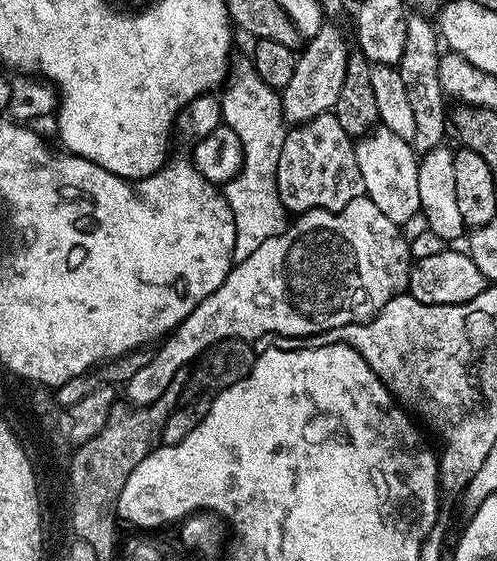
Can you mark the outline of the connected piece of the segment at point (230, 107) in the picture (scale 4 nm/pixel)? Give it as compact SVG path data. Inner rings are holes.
M244 60L237 66L235 63L230 78L231 81L223 87L219 95L220 112L223 125L229 126L238 136L244 159L240 172L229 182L223 183L222 193L234 216L236 239L232 260L233 263L237 263L246 260L246 256L250 256L250 252L255 252L259 246L266 244L266 240L278 236L286 225L286 211L278 196L276 183L278 156L282 156L286 123L281 95L253 72L251 61Z

